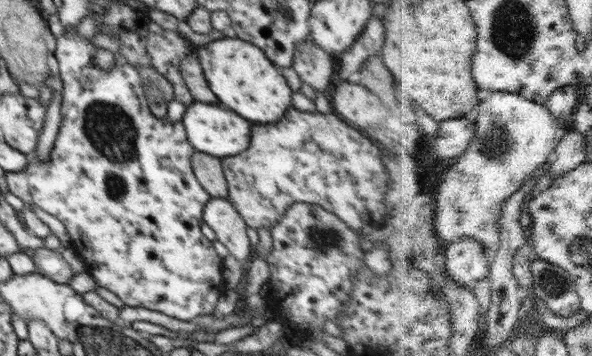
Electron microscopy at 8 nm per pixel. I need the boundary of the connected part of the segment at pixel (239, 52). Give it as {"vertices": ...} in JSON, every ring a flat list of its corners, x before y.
{"vertices":[[227,34,218,36,198,50,197,58,205,71,205,79,211,91,223,105,241,117,255,123,275,123,291,107,291,89,285,83,285,77,275,69,275,65,259,47,235,37,223,37,227,37]]}

